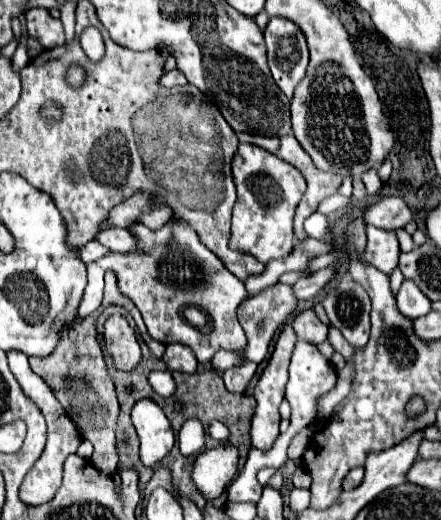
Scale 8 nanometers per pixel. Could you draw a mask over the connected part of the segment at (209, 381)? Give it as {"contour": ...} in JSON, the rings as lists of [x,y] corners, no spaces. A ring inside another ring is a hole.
{"contour":[[[203,370],[199,374],[197,372],[195,374],[173,372],[173,378],[175,378],[175,384],[177,384],[177,390],[175,390],[173,396],[163,398],[163,396],[155,394],[153,388],[151,388],[151,384],[149,384],[149,398],[153,398],[165,410],[165,414],[169,416],[169,420],[173,424],[175,434],[179,434],[179,428],[183,426],[183,422],[187,422],[191,418],[199,418],[199,422],[205,428],[209,426],[211,420],[221,420],[229,428],[231,442],[239,448],[239,470],[241,470],[243,464],[245,464],[245,460],[247,460],[247,454],[251,450],[249,428],[251,428],[251,418],[253,418],[253,412],[255,412],[255,398],[253,396],[245,396],[245,394],[227,392],[225,386],[223,386],[221,376],[215,370]],[[175,402],[181,402],[183,404],[183,410],[181,412],[175,412],[173,410],[173,404]]]}

